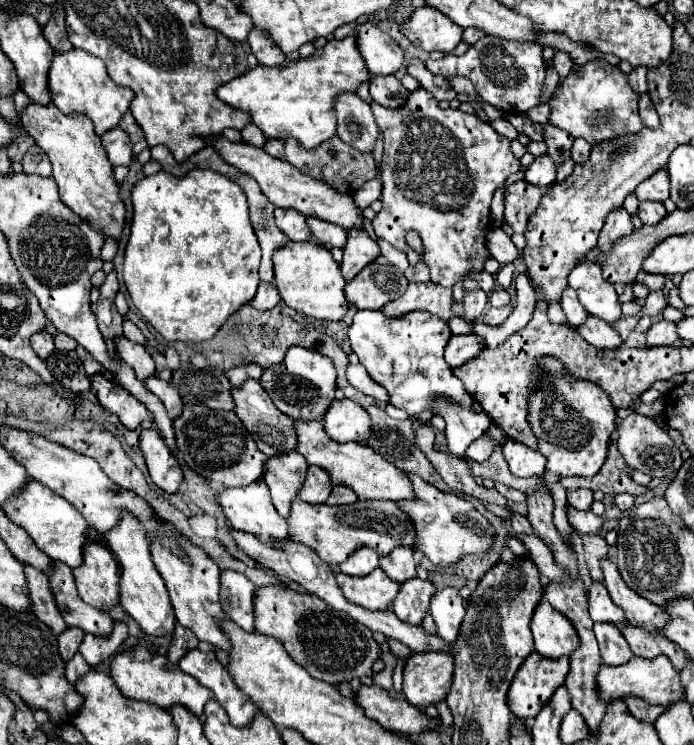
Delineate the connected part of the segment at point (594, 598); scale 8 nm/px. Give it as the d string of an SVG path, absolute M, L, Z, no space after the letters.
M592 582L588 602L590 602L590 618L592 618L592 622L612 622L612 624L620 626L622 620L626 620L622 608L618 608L610 600L610 594L606 592L604 584L600 584L600 582Z

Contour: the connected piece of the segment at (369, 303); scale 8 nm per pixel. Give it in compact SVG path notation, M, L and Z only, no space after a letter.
M382 254L366 264L354 280L346 284L346 300L358 310L380 310L382 304L396 300L406 292L408 280L404 274L398 274L398 268L392 266Z

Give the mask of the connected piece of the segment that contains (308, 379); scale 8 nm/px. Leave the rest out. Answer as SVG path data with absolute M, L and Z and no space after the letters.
M292 346L286 352L282 364L272 364L266 370L262 370L260 384L272 398L274 406L292 420L322 420L326 408L334 400L336 370L328 356L322 356L320 352L308 348Z

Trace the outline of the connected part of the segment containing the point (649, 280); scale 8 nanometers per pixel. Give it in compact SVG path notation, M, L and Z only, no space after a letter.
M640 270L640 272L638 272L638 276L636 276L636 282L640 282L640 284L648 286L650 290L658 290L658 288L662 288L662 286L664 286L666 276L664 276L664 274L648 274L648 272Z

